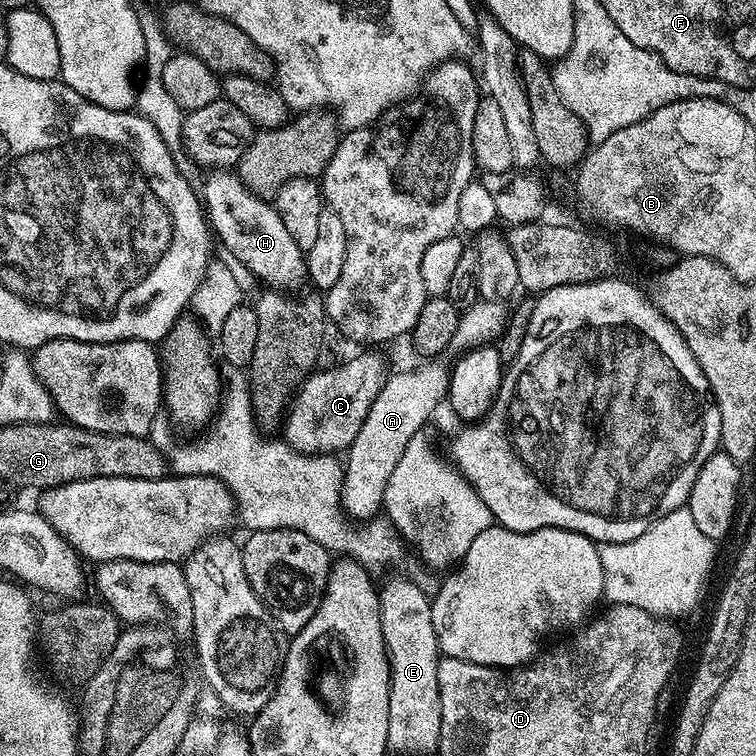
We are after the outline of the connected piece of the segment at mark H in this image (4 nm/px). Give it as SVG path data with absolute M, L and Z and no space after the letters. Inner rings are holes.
M212 170L202 180L202 207L206 219L214 233L215 239L224 243L224 248L236 260L241 260L260 280L265 280L268 286L282 290L290 287L306 276L306 252L294 242L290 230L286 230L286 222L282 222L279 208L269 201L256 196L244 184L242 178L232 170Z

